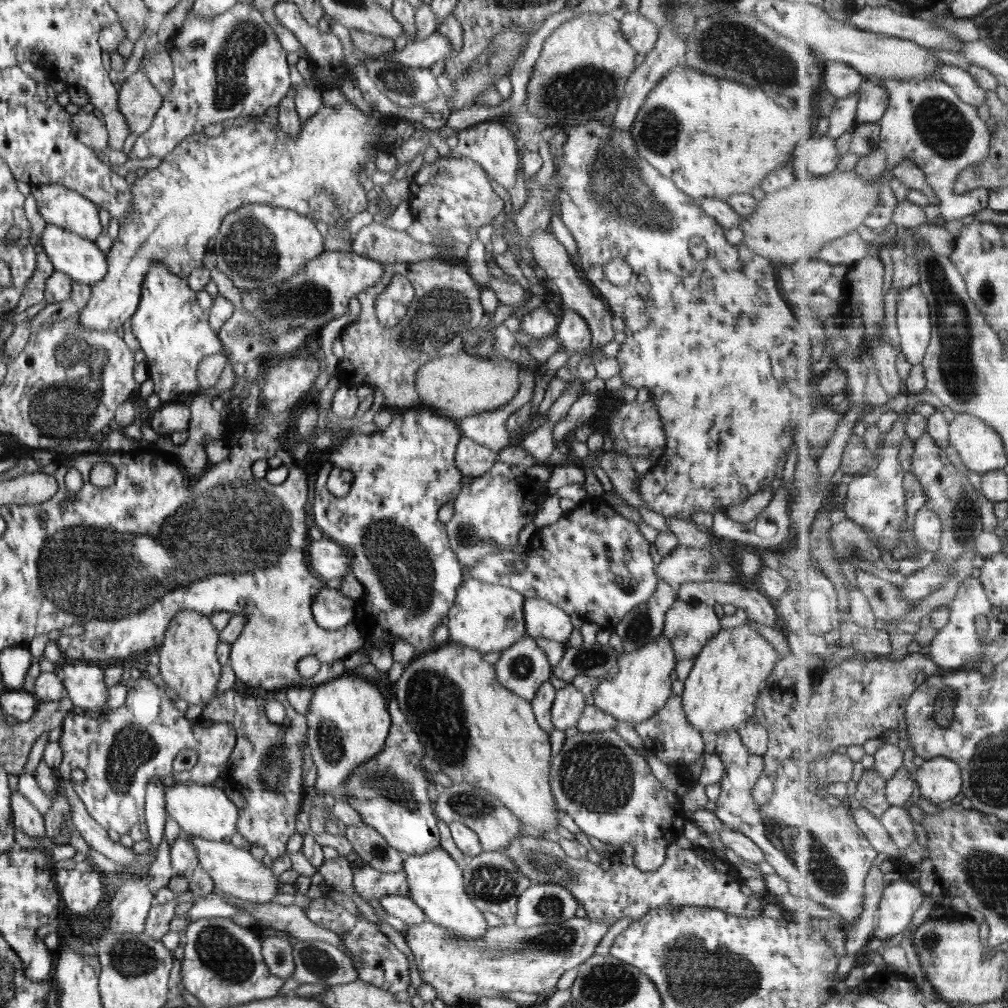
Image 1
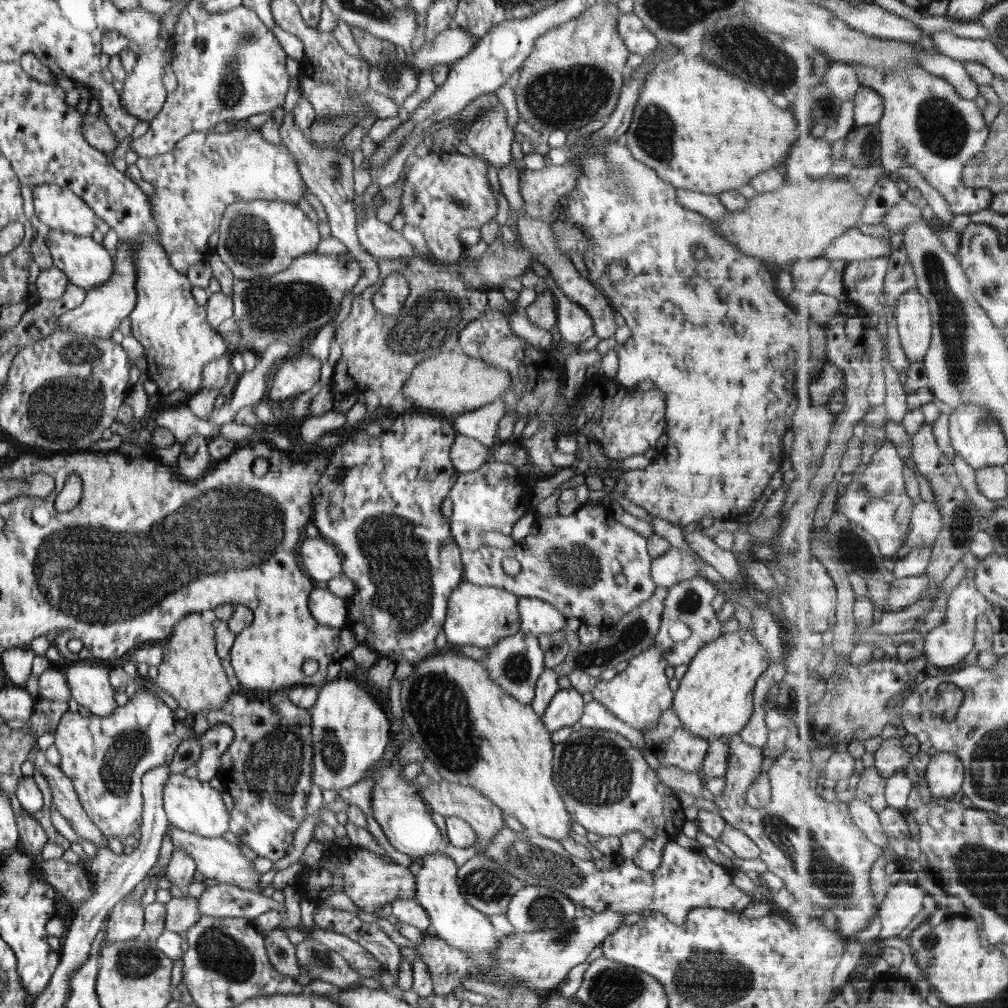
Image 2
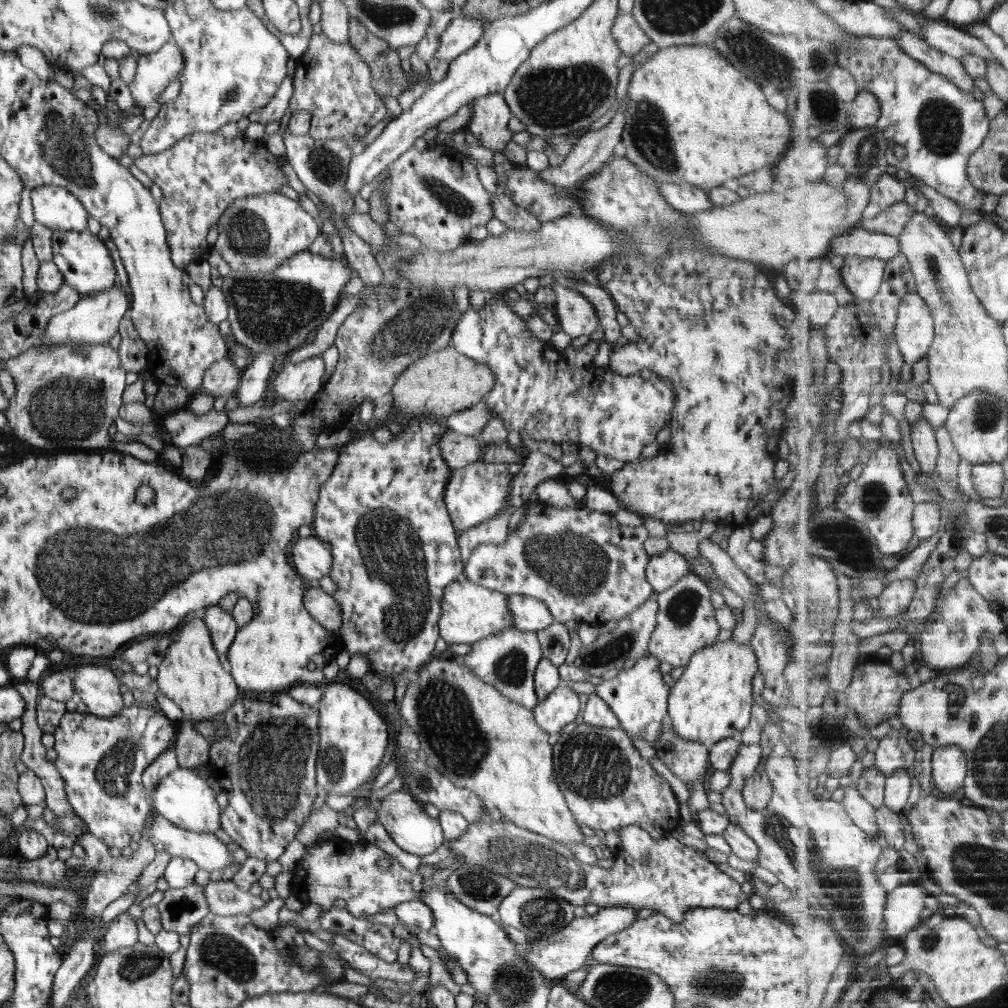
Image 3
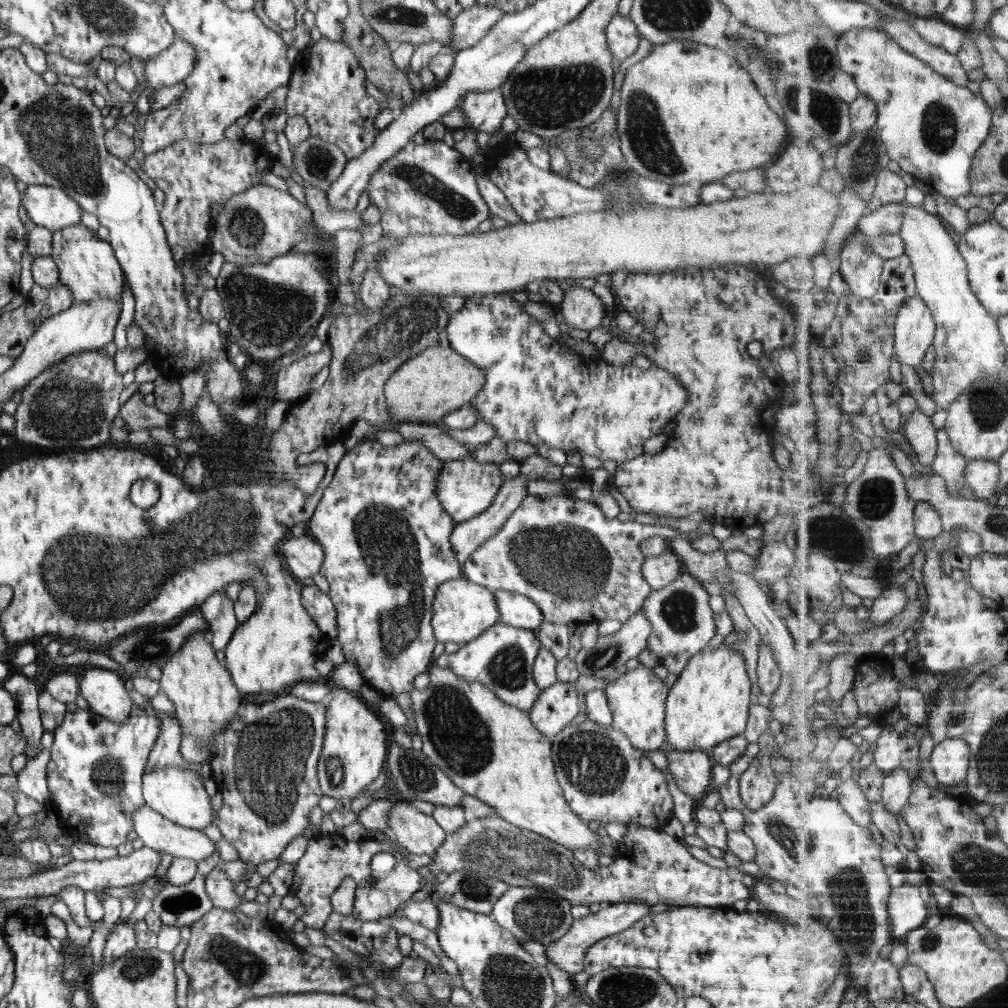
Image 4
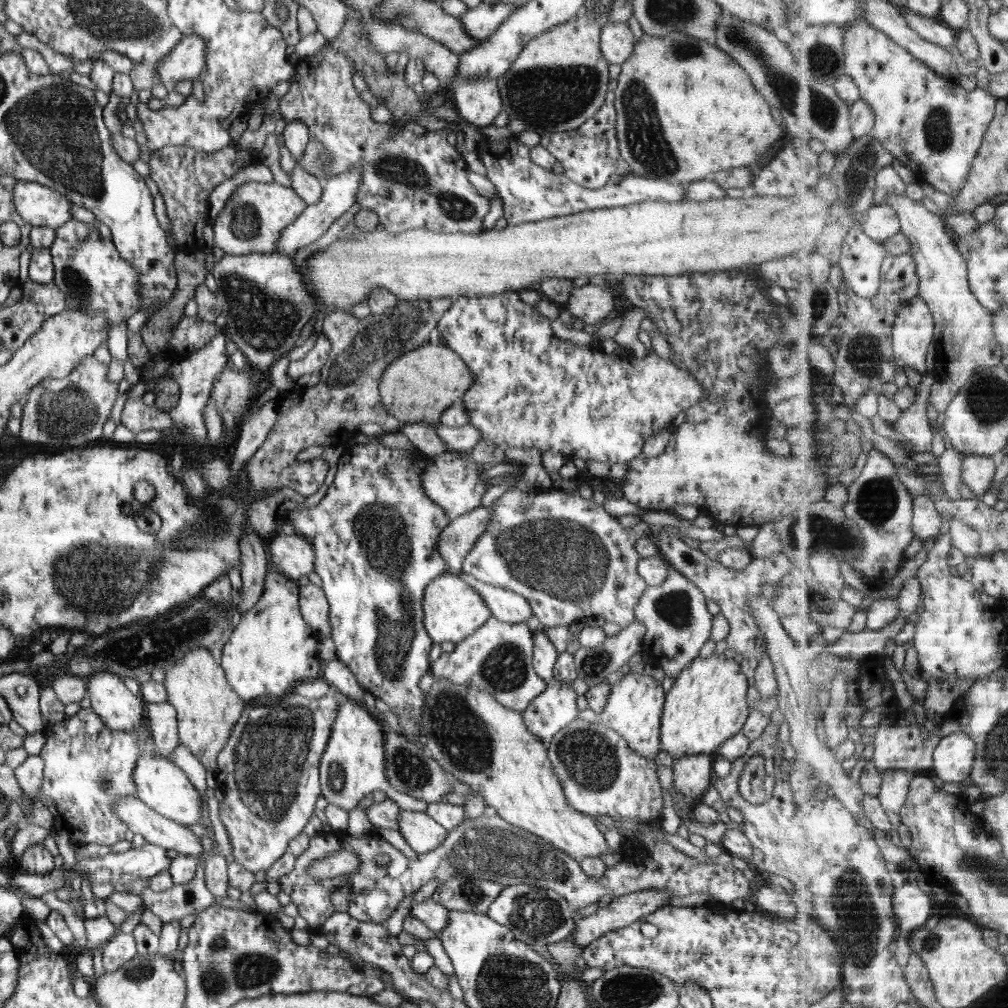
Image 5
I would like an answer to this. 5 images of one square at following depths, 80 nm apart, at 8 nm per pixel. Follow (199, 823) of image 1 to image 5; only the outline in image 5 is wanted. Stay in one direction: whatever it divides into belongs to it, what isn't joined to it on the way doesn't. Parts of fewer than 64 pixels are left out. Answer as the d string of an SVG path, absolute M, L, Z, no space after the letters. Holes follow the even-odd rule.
M142 754L133 770L133 781L135 796L161 816L186 827L198 823L202 818L200 793L190 782L188 775L178 768L171 759Z

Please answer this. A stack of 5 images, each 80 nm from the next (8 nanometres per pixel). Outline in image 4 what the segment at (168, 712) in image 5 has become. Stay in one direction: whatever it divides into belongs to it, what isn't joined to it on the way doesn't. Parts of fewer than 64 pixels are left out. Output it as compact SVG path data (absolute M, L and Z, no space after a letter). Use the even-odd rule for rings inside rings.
M152 705L143 706L148 712L153 712L160 721L161 727L154 746L150 751L147 764L149 769L159 769L165 766L177 766L191 770L187 760L180 752L183 734L179 720L172 714L156 710Z

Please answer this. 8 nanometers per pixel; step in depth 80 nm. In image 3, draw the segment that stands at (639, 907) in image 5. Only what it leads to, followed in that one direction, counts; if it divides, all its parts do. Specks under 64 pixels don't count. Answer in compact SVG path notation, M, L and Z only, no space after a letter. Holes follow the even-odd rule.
M608 907L601 908L594 915L574 917L560 932L530 939L532 942L530 949L518 951L519 955L524 957L533 969L539 970L545 979L554 983L562 980L570 972L582 968L595 945L602 942L609 934L616 934L628 928L637 919L636 912L637 910L632 907Z

